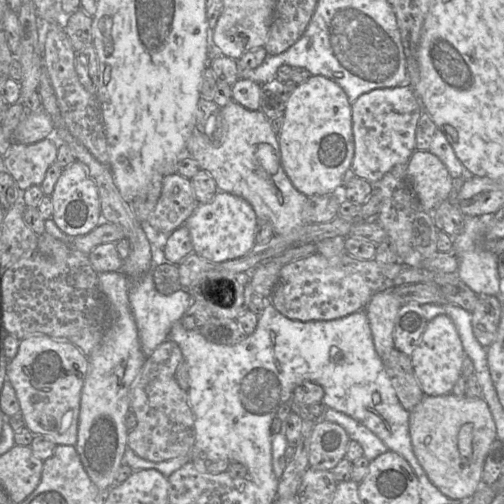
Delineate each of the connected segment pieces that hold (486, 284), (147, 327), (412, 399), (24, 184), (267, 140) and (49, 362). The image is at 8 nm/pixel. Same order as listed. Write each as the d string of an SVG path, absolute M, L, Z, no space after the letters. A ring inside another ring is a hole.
M494 214L463 216L464 228L452 239L460 279L478 295L498 296L498 256L484 248L484 235Z
M152 269L135 282L130 283L129 303L137 326L142 352L146 357L168 339L173 325L181 322L181 318L195 302L187 289L181 289L171 295L162 295L155 288Z
M394 347L384 365L401 405L406 411L412 411L424 393L414 374L411 358Z
M54 137L33 144L12 143L6 153L5 169L21 191L41 185L46 171L56 161L58 145Z
M234 100L221 108L220 117L215 137L209 137L204 130L201 132L195 124L185 151L198 161L201 169L212 175L220 191L242 197L251 204L258 219L269 220L275 235L290 233L304 225L302 210L308 197L295 188L283 169L278 135L273 131L270 120L261 110L246 109Z
M43 333L20 340L17 355L8 362L6 377L15 390L25 426L33 435L45 435L56 445L77 442L81 392L89 370L89 358L67 339L51 338Z

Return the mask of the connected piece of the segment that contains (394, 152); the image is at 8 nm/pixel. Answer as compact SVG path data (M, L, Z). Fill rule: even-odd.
M398 86L371 90L359 96L352 108L354 156L351 169L355 176L376 183L398 164L408 163L416 150L416 130L423 107L413 86Z

